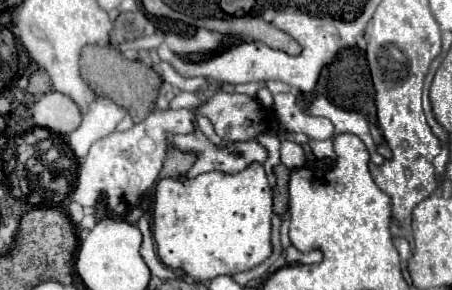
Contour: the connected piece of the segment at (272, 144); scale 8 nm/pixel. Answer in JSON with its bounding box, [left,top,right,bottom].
[259,134,281,174]

